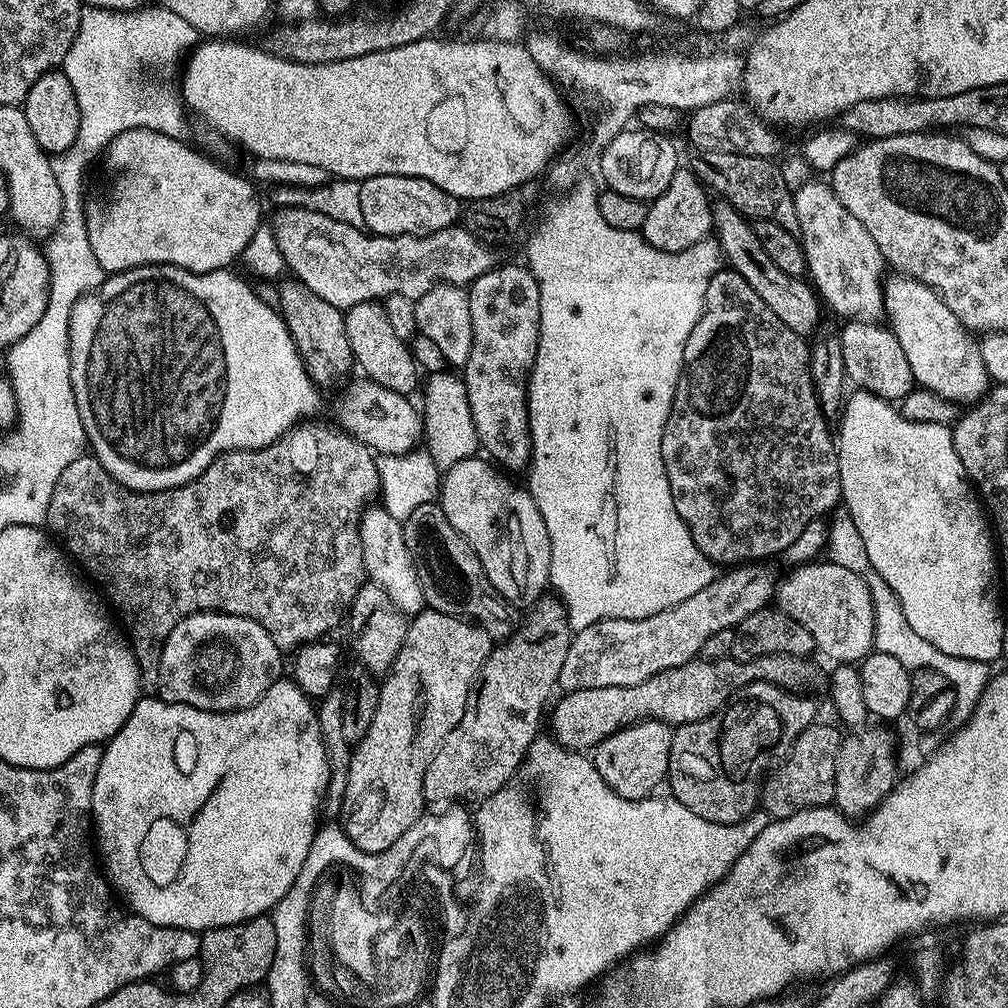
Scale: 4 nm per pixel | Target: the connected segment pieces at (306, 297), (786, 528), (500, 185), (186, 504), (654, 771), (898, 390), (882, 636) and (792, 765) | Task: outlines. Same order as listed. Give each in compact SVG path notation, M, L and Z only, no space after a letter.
M288 278L280 288L278 311L288 324L296 348L304 359L308 377L316 383L317 388L332 388L348 371L353 371L354 361L350 350L350 338L346 338L346 322L341 309L330 306L323 298L318 298L310 286L301 280Z
M731 270L716 272L714 278L710 278L710 286L706 286L704 309L694 330L690 330L690 338L684 347L684 365L662 434L662 462L666 466L666 478L670 482L674 510L678 510L682 522L686 522L698 550L702 550L706 558L720 566L739 566L745 562L767 561L767 556L776 556L779 552L780 555L787 553L809 522L827 517L841 503L840 460L836 457L838 444L833 433L832 436L828 433L827 423L829 421L820 409L810 374L809 341L790 330L790 326L786 326L786 322L782 322L782 318L778 318L778 314L774 314L774 310L770 310L762 298L758 298L758 294L754 294L746 278Z
M208 38L203 42L196 44L192 48L190 55L187 57L188 65L184 68L184 81L179 82L178 88L182 93L183 103L186 105L189 113L197 112L206 123L212 127L213 133L219 134L225 140L231 142L233 145L241 144L246 151L255 159L285 159L286 162L306 162L307 165L322 166L322 169L329 172L332 178L339 178L342 180L362 181L369 180L375 176L382 174L398 174L399 176L413 176L414 178L422 178L426 182L434 182L434 186L438 186L442 190L446 190L446 194L455 196L461 202L471 202L474 200L481 200L482 198L490 198L494 194L502 194L503 192L511 192L519 189L520 184L524 184L527 180L532 180L536 175L543 173L545 169L551 165L552 161L557 159L560 147L564 144L564 139L568 136L568 110L564 106L564 100L561 89L557 87L551 76L547 75L540 63L532 57L530 50L523 43L515 40L481 40L479 38L471 38L472 40L436 40L437 38L429 38L427 40L419 40L418 42L410 42L406 46L398 46L390 50L378 50L374 54L366 54L362 58L346 58L342 62L330 62L329 64L299 64L293 60L285 60L279 54L271 54L267 56L260 48L251 48L248 44L236 44L240 42L233 42L228 38Z
M316 422L295 424L289 432L285 432L265 448L237 448L234 452L221 452L214 458L214 462L210 462L210 466L206 466L206 470L198 478L177 488L167 488L157 492L136 492L133 488L122 486L106 471L102 462L98 462L98 458L91 454L74 458L74 462L70 462L66 470L62 470L50 494L47 527L51 535L66 549L67 555L89 577L92 575L104 587L104 592L112 603L111 611L115 613L118 620L120 615L119 623L122 625L128 647L132 649L136 659L140 671L140 686L145 693L152 694L158 689L160 655L170 630L174 630L178 622L182 622L187 616L193 616L195 612L225 612L231 616L241 616L258 622L258 626L262 626L262 630L266 630L266 634L274 638L274 642L281 650L288 650L288 648L295 650L302 644L319 641L327 637L324 635L339 620L341 623L345 619L346 609L358 594L358 590L366 583L360 546L360 515L379 497L378 466L372 449L358 442L350 433L336 426L331 428L328 424L312 423Z
M639 720L636 724L625 724L596 745L594 763L598 774L602 774L604 781L622 798L645 800L659 789L656 788L659 784L665 783L672 733L673 729L660 720Z
M849 319L844 329L838 332L842 342L842 362L844 374L849 381L856 383L857 389L874 394L889 402L898 402L906 394L910 394L916 384L914 374L910 370L910 362L906 362L906 353L892 333L891 327L870 320Z
M837 507L834 515L827 521L827 526L827 559L838 566L846 566L846 570L854 570L854 574L858 574L858 578L862 578L862 582L866 582L866 586L870 588L870 598L874 602L875 651L891 654L892 657L898 658L898 662L902 662L902 666L906 666L910 670L928 668L932 672L942 674L948 679L948 683L952 685L952 692L956 695L955 715L957 717L960 715L960 718L971 716L973 710L976 709L978 698L984 692L990 679L989 665L977 660L954 658L950 654L942 654L942 650L930 646L930 642L926 642L926 638L914 634L910 622L906 622L906 614L902 614L902 606L898 602L894 590L890 590L890 586L886 586L886 582L882 582L882 574L878 574L878 570L874 570L874 566L870 566L870 557L866 554L862 534L858 534L858 526L854 526L854 518L848 516L847 508Z
M813 722L800 732L788 759L783 761L763 781L761 803L763 811L772 820L781 820L798 810L823 808L831 805L835 798L835 760L839 758L842 734L828 724Z

